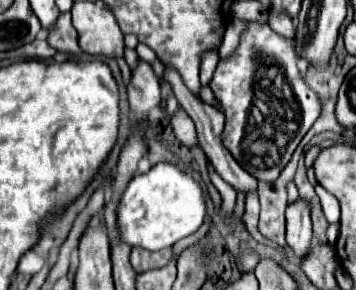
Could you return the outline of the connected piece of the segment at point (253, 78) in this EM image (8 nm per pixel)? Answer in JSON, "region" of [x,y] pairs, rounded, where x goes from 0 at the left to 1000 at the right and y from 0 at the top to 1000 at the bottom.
{"region":[[[702,76],[697,103],[674,124],[674,159],[657,193],[635,214],[612,214],[590,303],[635,393],[624,497],[635,497],[691,593],[747,628],[781,614],[904,386],[899,331],[865,297],[860,262],[843,248],[843,193],[826,152],[781,124],[758,90],[719,76]]]}

